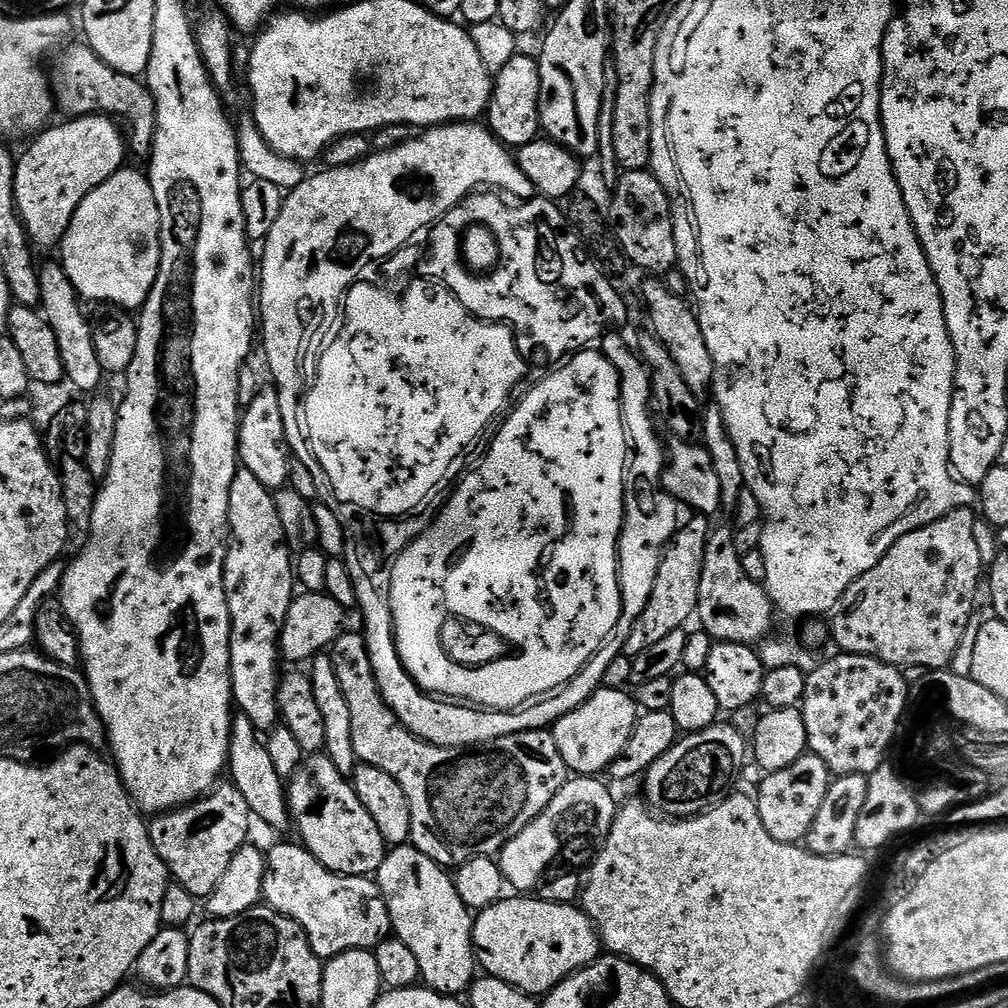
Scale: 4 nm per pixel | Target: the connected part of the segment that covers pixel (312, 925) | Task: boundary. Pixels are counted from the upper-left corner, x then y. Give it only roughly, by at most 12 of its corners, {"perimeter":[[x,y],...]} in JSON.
{"perimeter":[[296,842],[269,847],[263,903],[314,954],[375,950],[393,931],[367,876]]}

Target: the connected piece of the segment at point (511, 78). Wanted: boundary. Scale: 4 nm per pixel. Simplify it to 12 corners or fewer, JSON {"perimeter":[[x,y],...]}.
{"perimeter":[[517,54],[496,74],[488,126],[507,147],[535,143],[540,65]]}

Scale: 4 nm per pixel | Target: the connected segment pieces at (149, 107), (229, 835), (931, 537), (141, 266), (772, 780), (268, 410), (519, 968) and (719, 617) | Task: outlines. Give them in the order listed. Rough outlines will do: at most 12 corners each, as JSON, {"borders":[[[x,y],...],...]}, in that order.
{"borders":[[[87,43],[51,69],[69,117],[136,112],[130,148],[147,157],[156,101]],[[221,783],[157,815],[152,845],[191,896],[249,843],[251,806]],[[972,508],[902,538],[848,588],[834,644],[944,670],[976,608]],[[143,171],[86,194],[58,245],[85,301],[140,310],[160,269]],[[806,754],[769,772],[754,799],[770,838],[795,845],[834,779]],[[275,385],[243,411],[238,460],[271,492],[294,457]],[[509,898],[474,920],[478,964],[543,998],[602,955],[583,910]],[[709,531],[698,620],[721,644],[759,645],[774,609],[733,533]]]}

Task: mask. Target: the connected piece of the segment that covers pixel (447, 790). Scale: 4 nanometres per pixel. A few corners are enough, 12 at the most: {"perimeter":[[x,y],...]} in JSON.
{"perimeter":[[368,642],[330,655],[357,761],[406,790],[411,847],[495,857],[570,773],[551,731],[479,750],[414,735]]}

